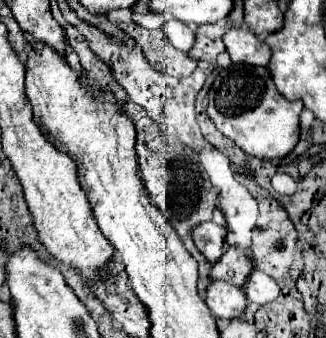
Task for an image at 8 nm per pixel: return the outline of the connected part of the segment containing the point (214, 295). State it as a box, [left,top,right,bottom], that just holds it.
[207,282,247,320]

